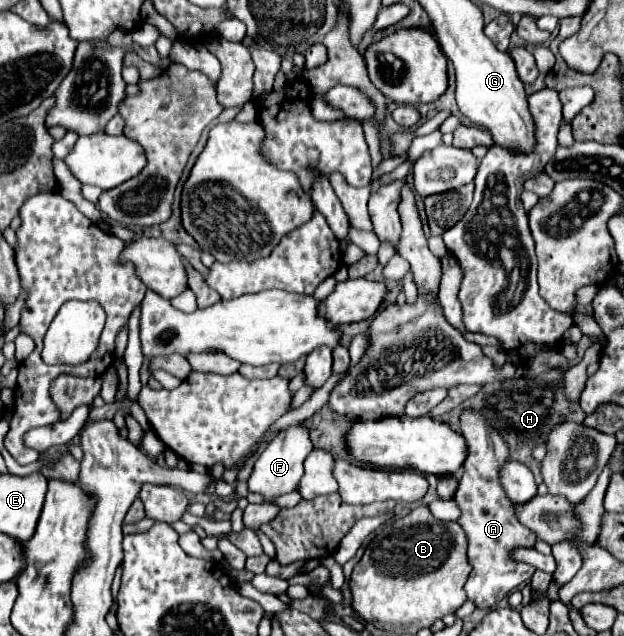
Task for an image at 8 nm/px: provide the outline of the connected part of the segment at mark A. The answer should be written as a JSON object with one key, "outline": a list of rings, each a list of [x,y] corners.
{"outline":[[[462,412],[460,420],[460,434],[466,438],[468,454],[464,460],[464,476],[454,494],[454,502],[462,512],[456,522],[466,534],[466,556],[468,564],[472,566],[464,590],[478,608],[490,610],[514,588],[532,578],[534,568],[510,562],[510,550],[518,546],[534,546],[536,534],[516,520],[512,502],[506,498],[506,492],[498,482],[498,466],[502,466],[502,462],[508,460],[506,442],[502,442],[502,436],[476,412]]]}

